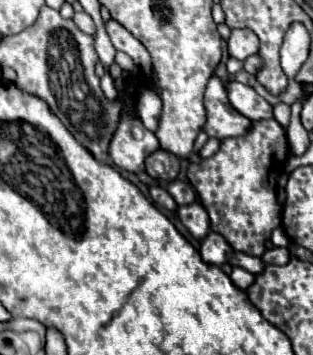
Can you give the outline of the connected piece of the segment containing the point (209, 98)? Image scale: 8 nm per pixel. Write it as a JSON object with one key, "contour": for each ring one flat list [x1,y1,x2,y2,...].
{"contour":[[212,74,206,86,206,94,204,94,204,106,208,112,208,120,204,124,204,132,208,136,214,136,218,140,228,138,228,136,238,136,244,134,250,128,250,120,244,118,242,114,238,114,228,98,226,98,226,90,224,90,224,82]]}

